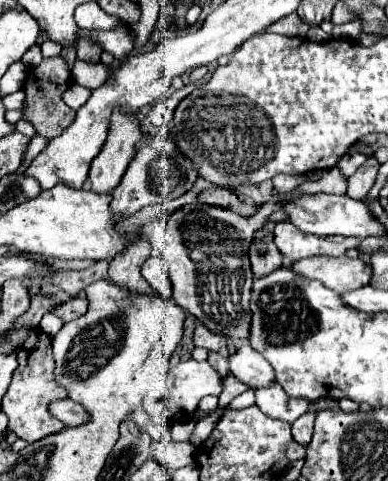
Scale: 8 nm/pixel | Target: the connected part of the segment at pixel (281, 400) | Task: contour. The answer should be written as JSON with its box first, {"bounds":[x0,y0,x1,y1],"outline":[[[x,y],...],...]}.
{"bounds":[255,381,309,423],"outline":[[[273,381],[269,387],[255,389],[255,397],[257,397],[257,407],[265,415],[269,415],[273,419],[289,421],[289,423],[299,419],[309,409],[307,399],[289,397],[285,393],[285,389],[281,389],[281,385],[277,381]]]}

